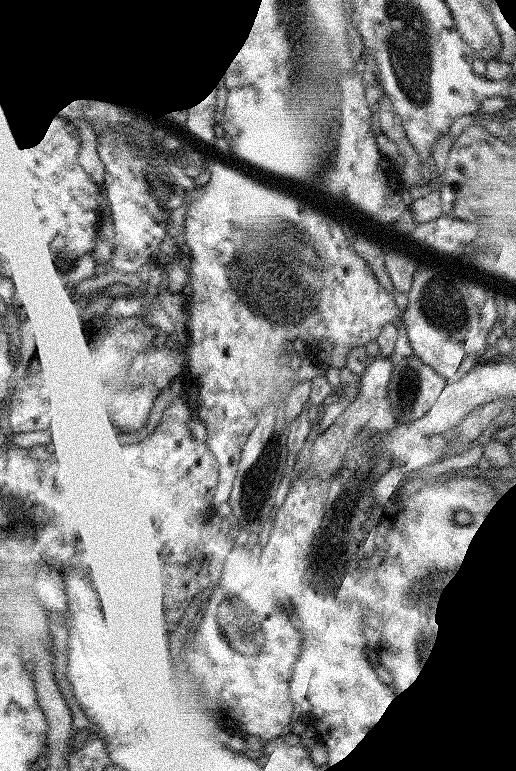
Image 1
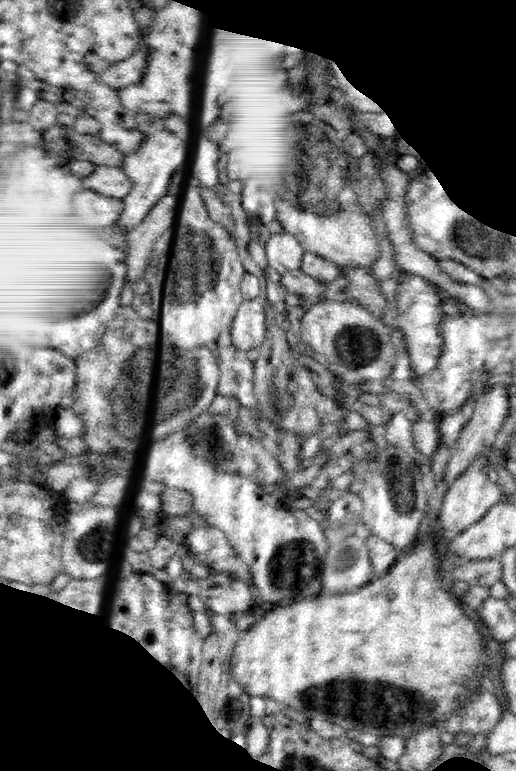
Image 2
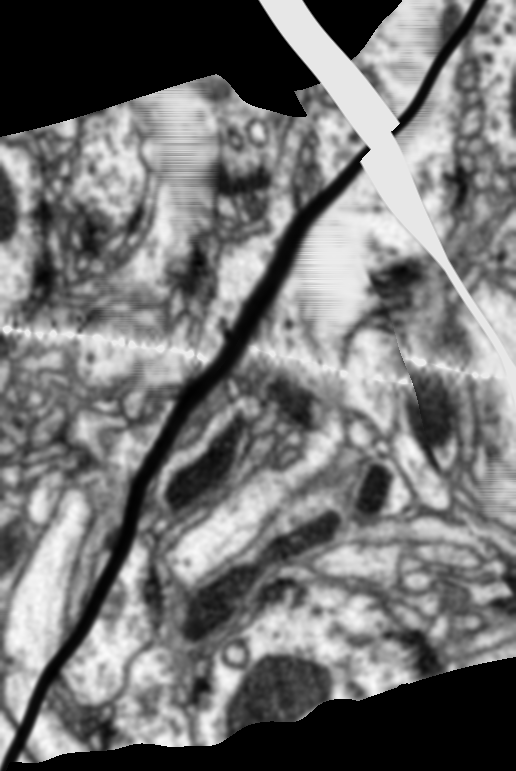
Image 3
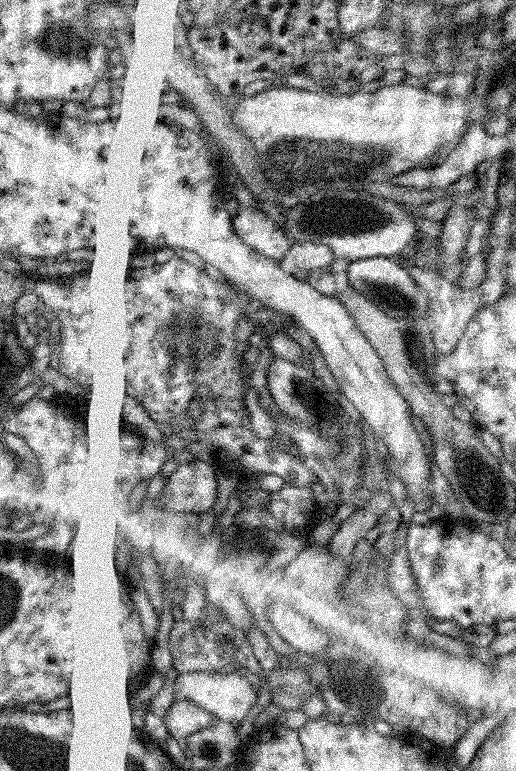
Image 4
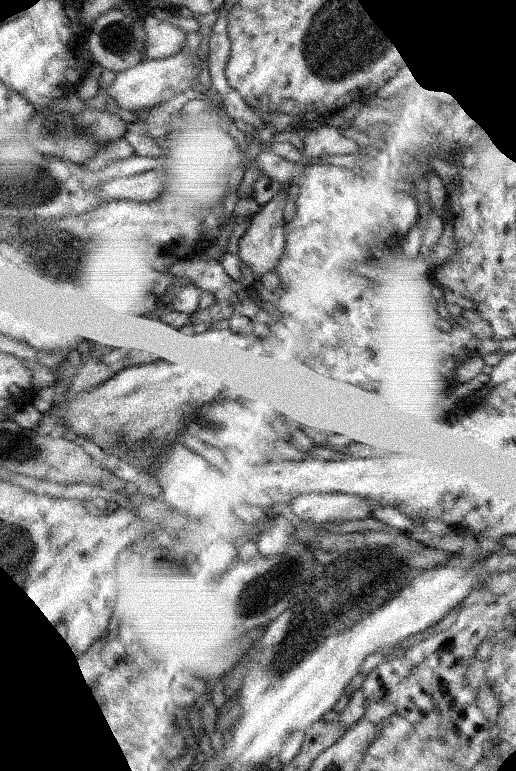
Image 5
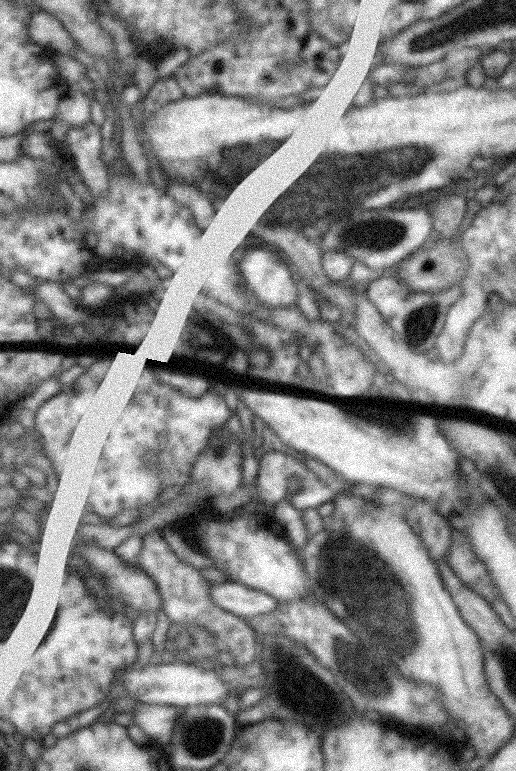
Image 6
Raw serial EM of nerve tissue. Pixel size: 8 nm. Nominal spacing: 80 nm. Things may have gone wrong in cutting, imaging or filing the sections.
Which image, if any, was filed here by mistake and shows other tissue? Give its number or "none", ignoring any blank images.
2

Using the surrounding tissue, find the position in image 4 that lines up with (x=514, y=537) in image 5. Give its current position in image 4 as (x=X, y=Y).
(x=165, y=122)

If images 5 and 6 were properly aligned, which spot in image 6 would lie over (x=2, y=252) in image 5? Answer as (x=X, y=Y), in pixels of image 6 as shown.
(x=413, y=628)

